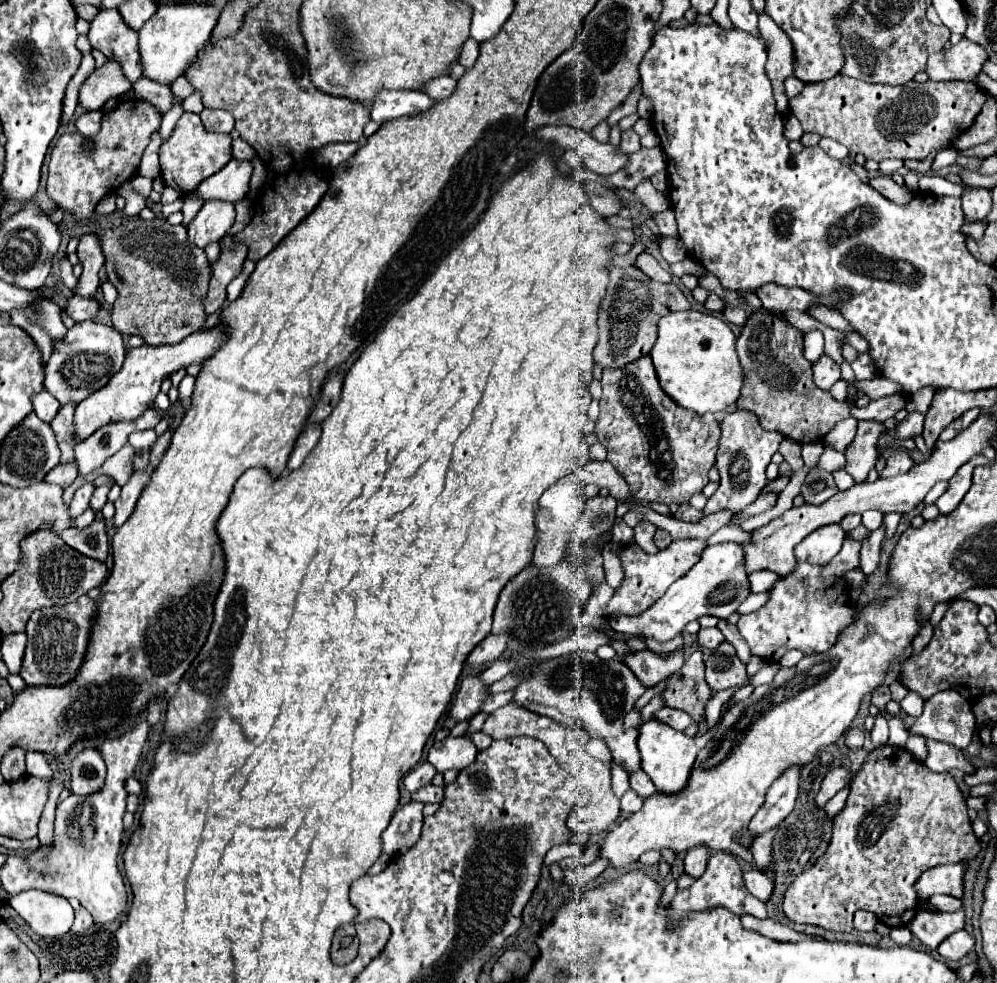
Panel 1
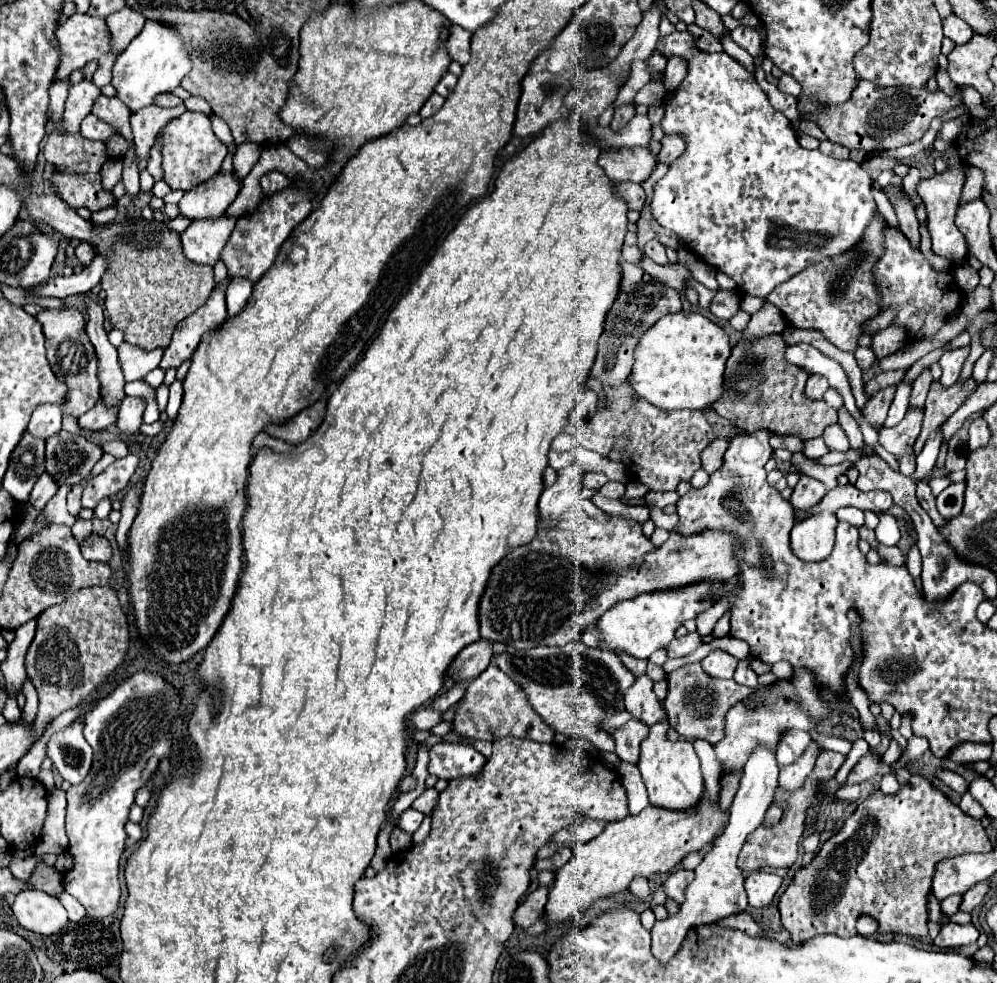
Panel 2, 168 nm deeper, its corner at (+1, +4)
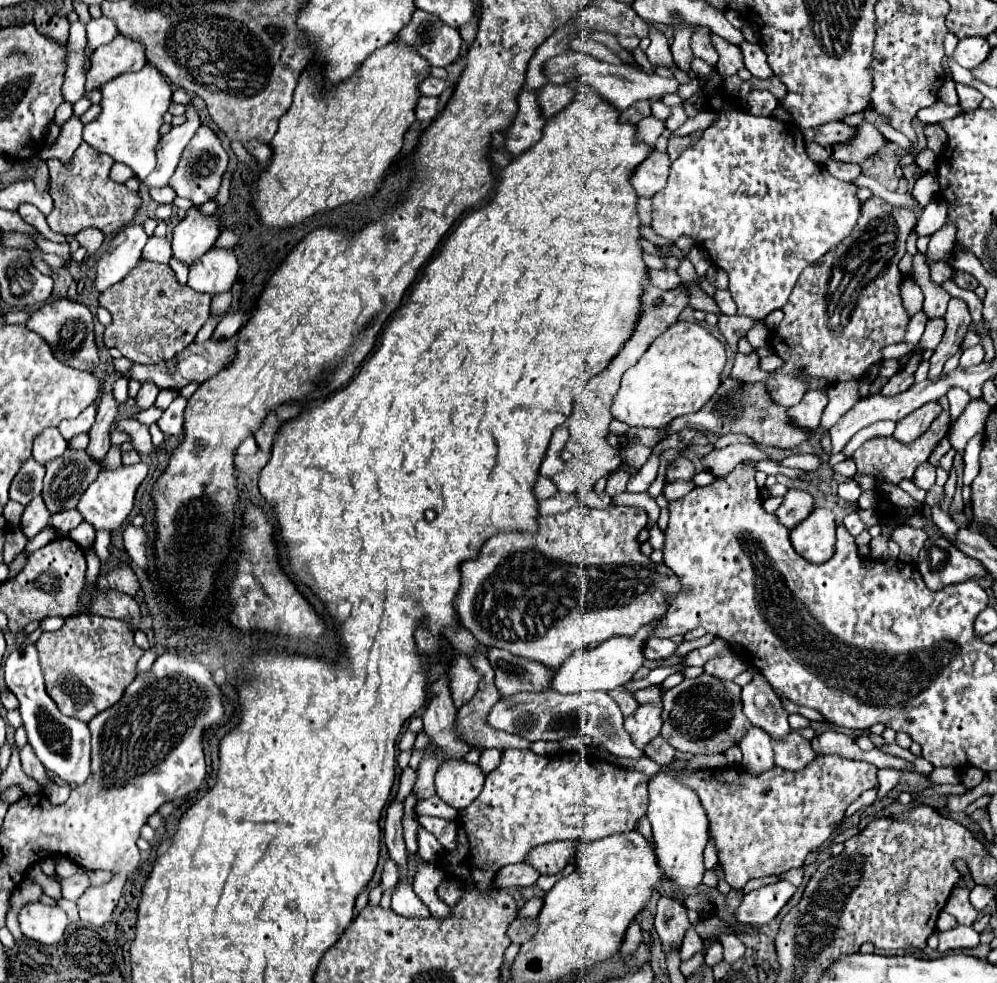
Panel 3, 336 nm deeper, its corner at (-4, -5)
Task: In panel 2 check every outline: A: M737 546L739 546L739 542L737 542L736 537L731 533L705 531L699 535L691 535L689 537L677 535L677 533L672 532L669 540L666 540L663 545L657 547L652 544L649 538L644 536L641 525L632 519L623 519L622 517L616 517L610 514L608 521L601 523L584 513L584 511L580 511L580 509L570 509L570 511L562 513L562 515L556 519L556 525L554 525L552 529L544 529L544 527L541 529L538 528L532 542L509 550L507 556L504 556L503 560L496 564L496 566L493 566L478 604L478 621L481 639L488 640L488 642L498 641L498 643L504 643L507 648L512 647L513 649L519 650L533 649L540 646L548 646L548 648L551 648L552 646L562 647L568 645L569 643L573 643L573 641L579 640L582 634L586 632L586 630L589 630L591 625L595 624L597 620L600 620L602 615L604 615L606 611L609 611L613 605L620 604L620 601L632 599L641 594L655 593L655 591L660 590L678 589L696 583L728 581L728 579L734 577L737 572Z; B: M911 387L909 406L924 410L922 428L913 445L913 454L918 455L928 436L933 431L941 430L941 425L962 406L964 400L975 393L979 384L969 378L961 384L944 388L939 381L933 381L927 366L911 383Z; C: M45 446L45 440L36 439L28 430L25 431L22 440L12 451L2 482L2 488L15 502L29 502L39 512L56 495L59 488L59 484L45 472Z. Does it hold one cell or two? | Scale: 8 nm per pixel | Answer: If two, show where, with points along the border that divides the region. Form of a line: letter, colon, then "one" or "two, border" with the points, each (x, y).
A: one
B: two, border (933, 381), (925, 396), (923, 408)
C: two, border (45, 472), (35, 481), (29, 492), (28, 501)

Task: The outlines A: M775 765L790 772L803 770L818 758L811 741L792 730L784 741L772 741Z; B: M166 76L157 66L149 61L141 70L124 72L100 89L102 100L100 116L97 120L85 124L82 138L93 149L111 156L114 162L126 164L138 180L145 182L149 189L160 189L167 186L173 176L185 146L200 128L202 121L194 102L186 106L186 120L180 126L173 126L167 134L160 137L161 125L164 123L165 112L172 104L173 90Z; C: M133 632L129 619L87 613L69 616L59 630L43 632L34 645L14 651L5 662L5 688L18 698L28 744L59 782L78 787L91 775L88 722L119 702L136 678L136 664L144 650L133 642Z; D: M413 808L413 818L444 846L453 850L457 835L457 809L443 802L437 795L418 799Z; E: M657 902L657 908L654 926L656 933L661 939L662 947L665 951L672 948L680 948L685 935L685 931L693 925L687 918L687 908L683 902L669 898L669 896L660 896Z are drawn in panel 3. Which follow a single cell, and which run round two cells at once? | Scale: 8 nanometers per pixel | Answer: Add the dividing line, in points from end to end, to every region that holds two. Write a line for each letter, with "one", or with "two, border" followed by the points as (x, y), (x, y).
A: one
B: two, border (160, 137), (155, 146), (154, 167), (144, 181)
C: two, border (34, 644), (46, 693), (62, 713), (87, 723)
D: two, border (417, 818), (423, 814), (434, 814), (455, 820)
E: one

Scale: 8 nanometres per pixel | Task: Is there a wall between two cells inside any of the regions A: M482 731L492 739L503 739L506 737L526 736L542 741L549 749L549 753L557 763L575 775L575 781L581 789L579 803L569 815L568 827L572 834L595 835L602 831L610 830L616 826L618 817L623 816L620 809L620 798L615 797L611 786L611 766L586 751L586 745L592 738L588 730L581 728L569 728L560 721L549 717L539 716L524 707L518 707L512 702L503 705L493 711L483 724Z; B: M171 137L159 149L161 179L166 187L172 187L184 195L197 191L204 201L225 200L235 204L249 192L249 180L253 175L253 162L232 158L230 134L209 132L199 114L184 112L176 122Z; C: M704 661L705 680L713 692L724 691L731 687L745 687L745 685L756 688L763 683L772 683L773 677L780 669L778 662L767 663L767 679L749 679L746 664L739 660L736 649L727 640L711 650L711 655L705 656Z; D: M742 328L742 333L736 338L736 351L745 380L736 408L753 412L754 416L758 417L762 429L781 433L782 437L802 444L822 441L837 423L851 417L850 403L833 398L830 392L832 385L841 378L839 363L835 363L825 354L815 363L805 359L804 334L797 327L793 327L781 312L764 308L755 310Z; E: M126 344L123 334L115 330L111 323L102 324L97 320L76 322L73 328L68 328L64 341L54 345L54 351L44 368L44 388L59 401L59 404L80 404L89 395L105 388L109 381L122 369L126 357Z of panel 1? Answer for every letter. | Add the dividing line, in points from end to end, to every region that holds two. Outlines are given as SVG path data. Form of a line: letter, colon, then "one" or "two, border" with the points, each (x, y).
A: one
B: two, border (232, 158), (220, 169), (207, 176), (196, 187), (196, 190)
C: one
D: two, border (814, 363), (811, 367), (813, 382), (818, 387), (829, 390)
E: one

